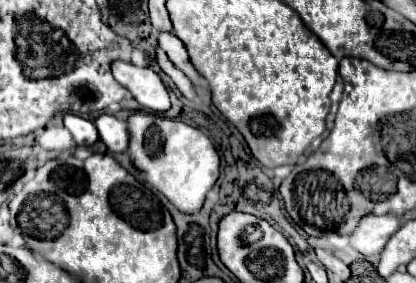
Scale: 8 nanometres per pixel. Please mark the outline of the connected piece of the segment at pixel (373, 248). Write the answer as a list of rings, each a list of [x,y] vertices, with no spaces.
[[[364,216],[356,230],[350,236],[350,244],[360,254],[378,254],[390,240],[390,236],[400,228],[400,220],[396,216]]]

